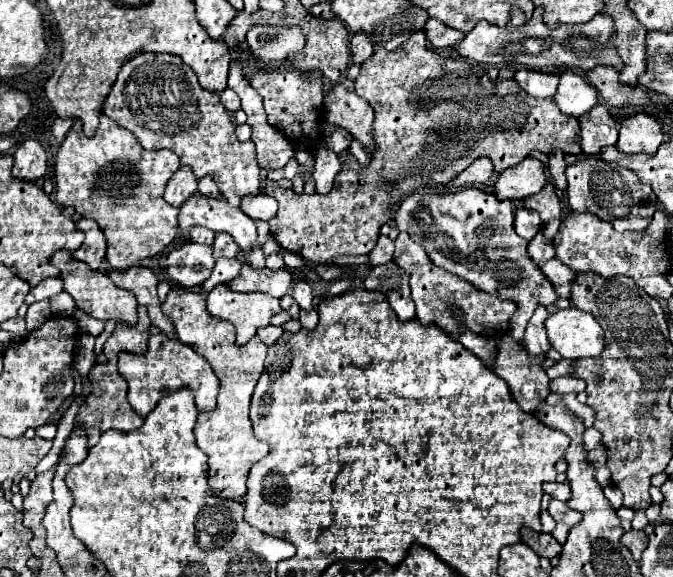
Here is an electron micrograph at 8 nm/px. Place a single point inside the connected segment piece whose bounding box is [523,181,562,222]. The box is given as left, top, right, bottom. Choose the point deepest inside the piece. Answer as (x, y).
(545, 202)

